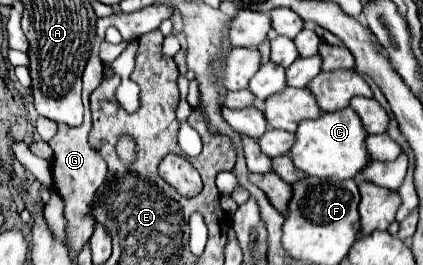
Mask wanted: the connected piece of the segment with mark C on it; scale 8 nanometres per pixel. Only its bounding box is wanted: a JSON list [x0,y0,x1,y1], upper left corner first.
[288,108,370,178]

